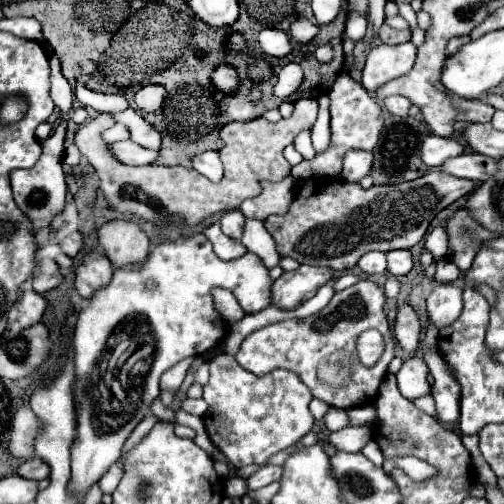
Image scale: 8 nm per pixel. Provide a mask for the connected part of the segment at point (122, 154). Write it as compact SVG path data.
M131 140L113 142L113 144L109 144L109 150L121 164L127 164L127 166L145 166L157 158L157 152L145 150Z

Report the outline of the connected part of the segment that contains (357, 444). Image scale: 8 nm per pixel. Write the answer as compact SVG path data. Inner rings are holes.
M347 426L343 430L331 432L329 442L337 448L337 450L345 450L345 452L361 452L363 446L373 438L373 432L369 426Z

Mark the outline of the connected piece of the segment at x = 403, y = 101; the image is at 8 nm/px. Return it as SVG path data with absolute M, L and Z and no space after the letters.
M389 96L389 98L385 98L383 104L385 104L385 108L387 108L391 114L401 116L401 118L405 118L407 112L409 112L409 108L411 108L411 102L409 102L405 96Z

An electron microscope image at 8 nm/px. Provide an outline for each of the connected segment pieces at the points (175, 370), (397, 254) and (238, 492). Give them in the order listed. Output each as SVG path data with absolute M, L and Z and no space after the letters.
M187 358L187 360L181 360L177 366L173 366L171 370L167 370L163 376L161 376L161 390L171 390L173 394L179 390L183 378L185 378L185 372L187 368L191 366L193 358Z
M409 250L387 252L387 268L393 276L405 276L413 268L413 256Z
M241 478L227 480L227 482L225 482L225 490L227 490L229 496L243 496L245 490L247 490L247 482L241 480Z

